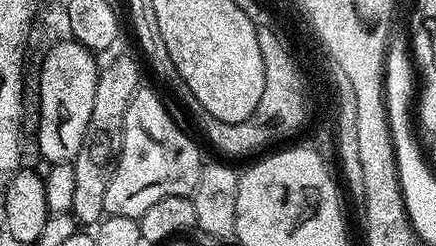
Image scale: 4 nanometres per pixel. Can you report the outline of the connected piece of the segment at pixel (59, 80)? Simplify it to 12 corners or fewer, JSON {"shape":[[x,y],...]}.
{"shape":[[74,40],[54,43],[39,88],[42,157],[75,161],[99,72]]}

